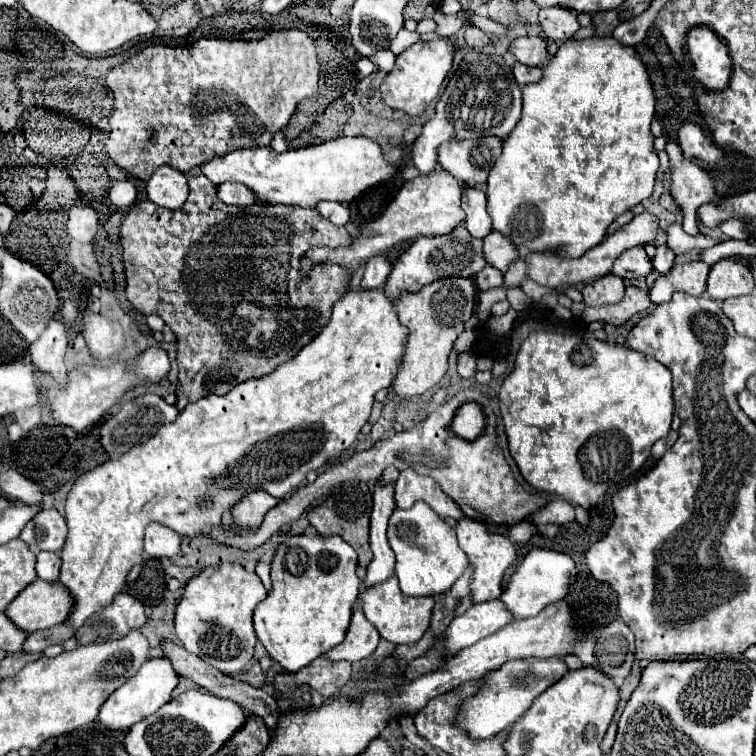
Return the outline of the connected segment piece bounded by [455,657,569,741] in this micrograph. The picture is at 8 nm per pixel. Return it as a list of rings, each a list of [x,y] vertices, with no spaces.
[[[515,659],[503,663],[499,669],[489,671],[481,677],[481,687],[477,695],[461,701],[461,711],[457,711],[457,725],[473,741],[491,739],[509,731],[509,727],[531,707],[531,703],[553,683],[557,683],[569,667],[563,659]]]

